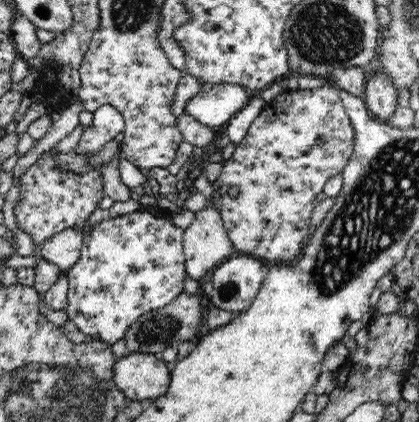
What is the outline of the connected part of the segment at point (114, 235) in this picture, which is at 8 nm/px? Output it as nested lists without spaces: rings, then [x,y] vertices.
[[[135,206],[130,213],[97,223],[90,230],[89,235],[84,238],[79,260],[77,260],[76,264],[69,271],[65,272],[65,276],[69,279],[69,292],[67,292],[67,304],[65,308],[68,319],[73,320],[76,327],[83,332],[88,339],[105,341],[112,345],[114,342],[117,342],[117,340],[125,338],[127,328],[129,328],[135,320],[139,319],[140,316],[143,316],[146,312],[163,308],[163,306],[167,306],[167,304],[173,302],[179,294],[184,292],[183,279],[186,276],[186,271],[184,268],[183,232],[183,229],[173,225],[172,217],[169,217],[169,215],[160,208],[155,209],[153,207]]]

